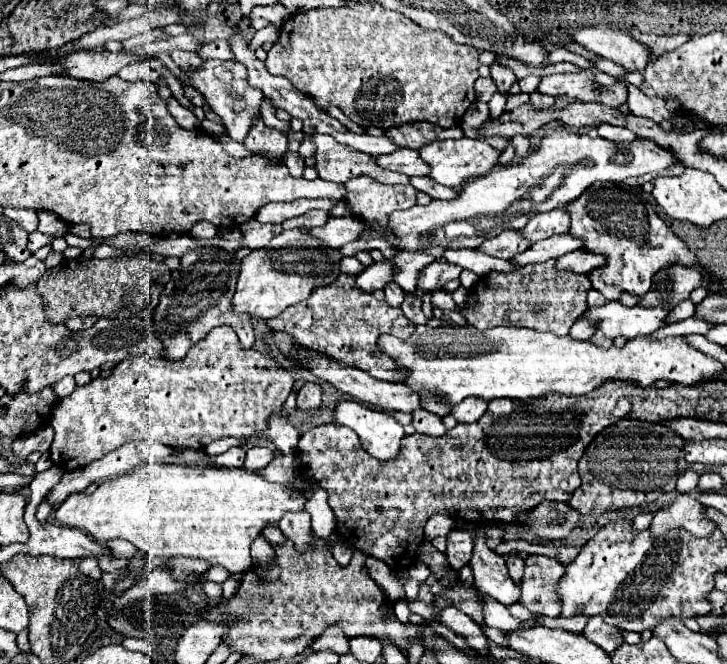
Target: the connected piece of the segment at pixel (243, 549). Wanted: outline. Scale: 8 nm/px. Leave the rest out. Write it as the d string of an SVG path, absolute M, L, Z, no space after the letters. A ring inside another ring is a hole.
M146 462L128 474L100 482L92 494L86 492L70 494L54 510L54 518L64 526L80 528L100 544L106 544L108 540L114 538L124 538L144 554L164 562L176 556L198 558L204 562L212 562L212 566L220 564L230 574L242 574L252 566L250 544L256 536L262 534L262 528L268 522L278 522L282 514L288 510L302 510L304 502L306 496L294 494L290 486L270 484L262 476L254 472L246 472L242 468L222 470L222 468Z

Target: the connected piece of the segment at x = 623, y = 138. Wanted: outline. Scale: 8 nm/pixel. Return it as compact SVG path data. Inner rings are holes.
M598 126L598 136L606 138L606 140L612 140L612 142L632 142L636 138L634 132L626 130L626 128L620 128L620 126Z

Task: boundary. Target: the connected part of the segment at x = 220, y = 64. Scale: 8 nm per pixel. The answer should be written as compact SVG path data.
M206 60L198 70L188 72L188 76L190 76L188 84L200 90L206 102L210 104L210 108L222 118L228 136L236 142L244 142L252 122L260 116L260 106L264 98L260 90L248 84L246 68L236 60Z

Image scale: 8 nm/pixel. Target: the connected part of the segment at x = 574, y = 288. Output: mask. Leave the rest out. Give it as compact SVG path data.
M554 260L544 264L516 266L514 272L490 272L478 280L470 290L466 308L462 314L468 324L478 330L494 326L512 326L512 328L534 328L542 332L554 332L566 336L570 326L584 314L588 308L586 292L592 288L586 274L574 274L568 270L556 270Z

